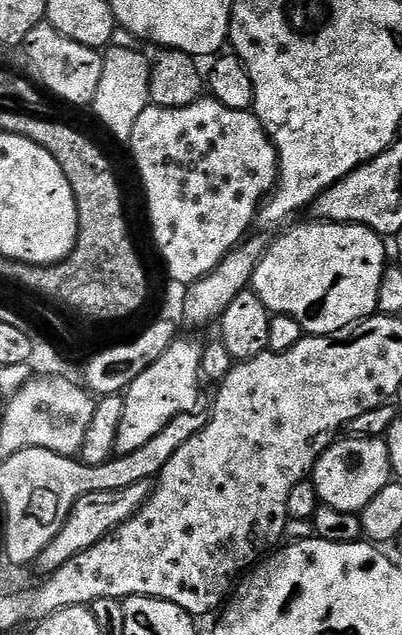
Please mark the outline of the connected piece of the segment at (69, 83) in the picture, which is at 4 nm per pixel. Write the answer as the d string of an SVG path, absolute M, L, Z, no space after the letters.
M43 22L28 34L24 51L34 71L33 79L38 79L52 95L59 96L66 104L93 105L96 86L100 86L102 73L103 53L99 49L72 42L72 38L60 34L60 30L53 28L50 23Z

